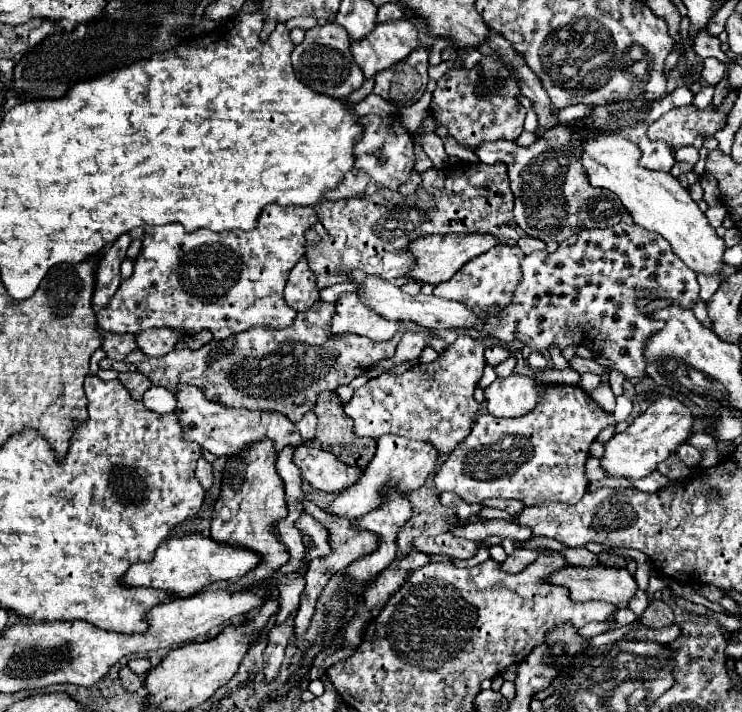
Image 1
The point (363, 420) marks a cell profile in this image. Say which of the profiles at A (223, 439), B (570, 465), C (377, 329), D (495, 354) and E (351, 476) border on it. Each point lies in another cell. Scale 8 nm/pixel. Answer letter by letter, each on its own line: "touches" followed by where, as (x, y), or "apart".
A: apart
B: touches (466, 435)
C: apart
D: touches (484, 355)
E: apart

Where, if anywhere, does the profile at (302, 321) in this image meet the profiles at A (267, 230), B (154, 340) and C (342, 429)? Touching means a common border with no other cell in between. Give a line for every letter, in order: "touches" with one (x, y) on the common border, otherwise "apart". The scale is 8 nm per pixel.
A: touches (257, 326)
B: touches (153, 356)
C: touches (319, 394)

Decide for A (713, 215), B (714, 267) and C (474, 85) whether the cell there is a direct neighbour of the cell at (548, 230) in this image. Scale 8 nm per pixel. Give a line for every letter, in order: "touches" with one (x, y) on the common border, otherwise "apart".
A: apart
B: touches (586, 172)
C: touches (491, 141)

